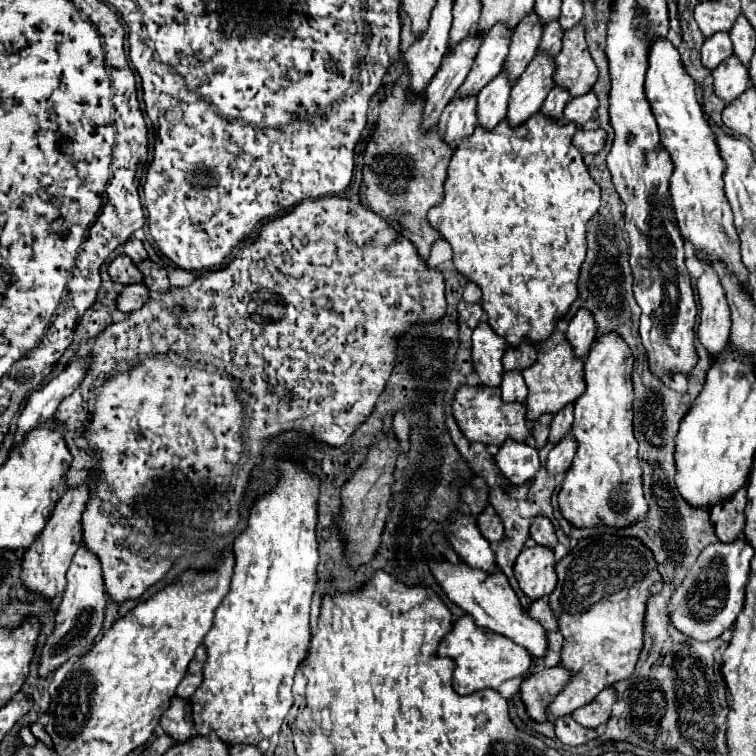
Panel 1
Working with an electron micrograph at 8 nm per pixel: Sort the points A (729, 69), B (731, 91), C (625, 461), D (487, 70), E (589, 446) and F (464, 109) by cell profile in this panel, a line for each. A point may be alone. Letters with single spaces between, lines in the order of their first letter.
A B
C E
D
F

